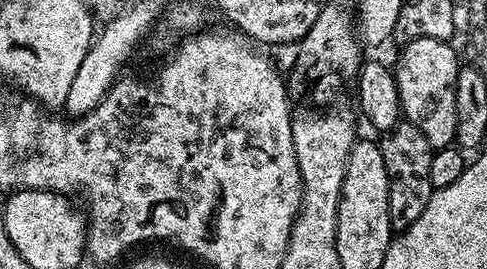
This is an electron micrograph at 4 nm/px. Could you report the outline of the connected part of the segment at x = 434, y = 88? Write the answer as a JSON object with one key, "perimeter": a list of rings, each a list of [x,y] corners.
{"perimeter":[[[417,36],[415,40],[407,40],[401,45],[402,53],[398,56],[398,65],[393,65],[394,81],[398,87],[400,94],[400,102],[402,103],[402,115],[409,123],[416,126],[416,130],[420,130],[420,134],[424,134],[424,138],[428,138],[428,142],[435,150],[439,148],[449,148],[455,143],[454,135],[456,134],[456,78],[458,77],[458,69],[460,67],[460,56],[456,51],[454,53],[453,43],[445,40],[437,40],[431,36]]]}

